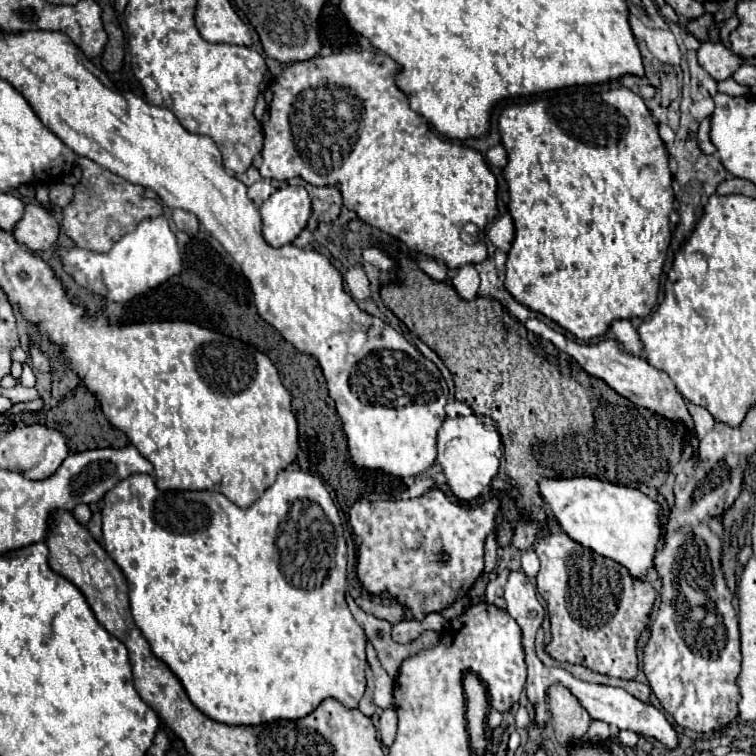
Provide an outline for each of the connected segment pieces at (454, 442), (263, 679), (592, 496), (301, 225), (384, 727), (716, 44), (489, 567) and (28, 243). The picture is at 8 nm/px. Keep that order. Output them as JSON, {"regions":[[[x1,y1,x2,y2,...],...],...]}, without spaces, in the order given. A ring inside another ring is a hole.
{"regions":[[[475,413,459,415,455,419,445,417,437,433,437,465,445,473,447,485,459,499,471,501,479,497,481,491,497,475,499,459,501,459,501,437,493,419]],[[285,469,251,507,239,509,225,495,215,491,159,491,151,475,131,475,107,491,101,517,105,551,127,579,135,625,149,641,153,655,165,661,179,677,189,699,203,715,227,725,261,725,277,719,301,719,327,697,335,697,345,707,357,707,365,693,365,633,353,619,345,601,347,549,343,527,337,507,319,477,301,469]],[[591,477,543,479,539,489,561,529,571,539,607,559,617,561,633,579,641,579,653,569,657,543,661,539,661,505,657,501,649,499,639,489]],[[301,185,279,187,263,205,263,237,271,247,283,247,305,229,311,215,311,201]],[[385,709,381,719,379,719,379,735,383,745,391,745,395,739,395,731,397,731,397,713,395,709]],[[707,41,701,45,701,49,697,51,699,57,699,65,715,79,715,81,725,81,727,77,733,75,735,69,741,67,743,59,733,55,723,41]],[[489,533,484,546,484,572,491,573,497,566,497,541,495,541,495,533]],[[27,203,23,217,19,219,19,225,15,225,11,235,31,251,51,249,59,237,59,223,41,205]]]}

